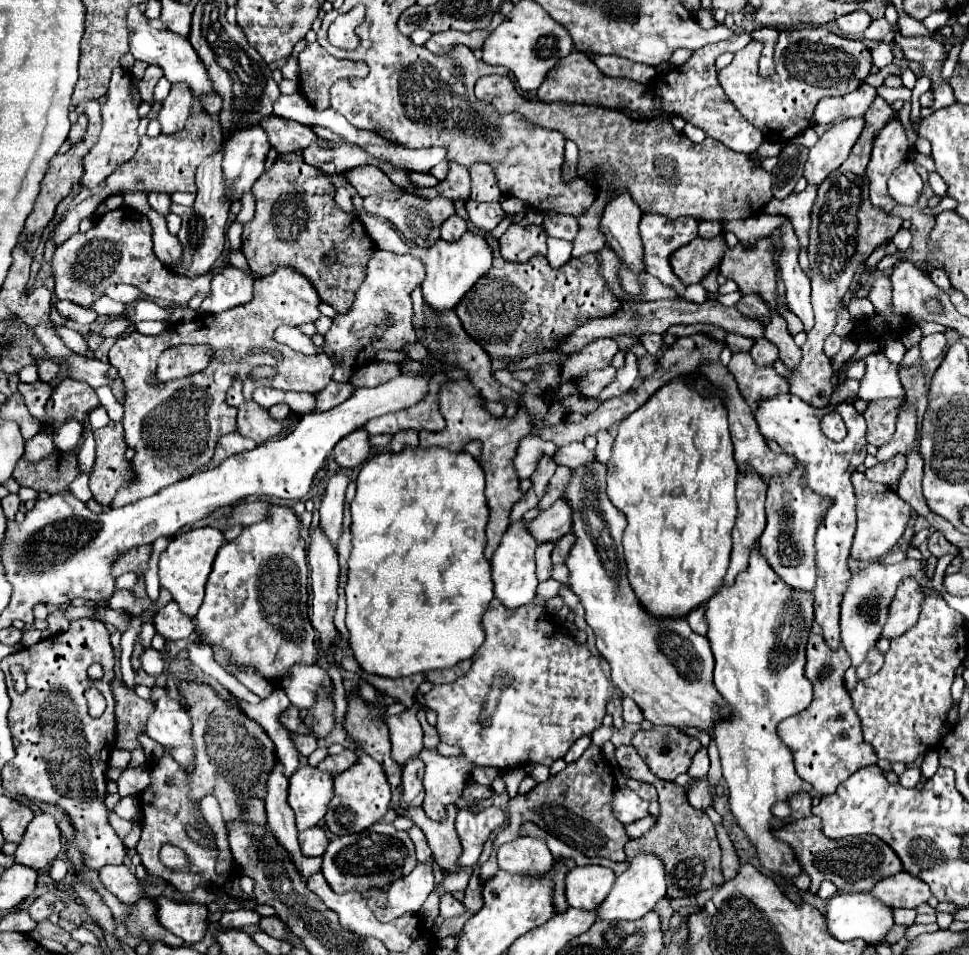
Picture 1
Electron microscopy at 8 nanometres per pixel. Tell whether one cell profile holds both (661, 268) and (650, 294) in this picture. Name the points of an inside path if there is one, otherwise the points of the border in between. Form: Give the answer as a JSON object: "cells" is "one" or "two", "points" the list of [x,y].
{"cells":"two","points":[[644,271],[654,275],[661,283],[676,290],[679,295]]}

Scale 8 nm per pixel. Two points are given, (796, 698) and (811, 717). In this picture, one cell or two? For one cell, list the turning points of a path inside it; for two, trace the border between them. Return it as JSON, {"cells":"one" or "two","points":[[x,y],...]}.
{"cells":"two","points":[[792,752],[781,741],[777,727],[781,721],[793,717],[793,715],[798,715],[812,703],[813,688],[811,682],[804,674],[806,660]]}

